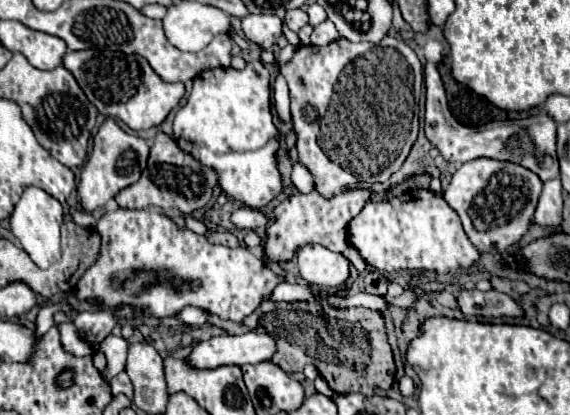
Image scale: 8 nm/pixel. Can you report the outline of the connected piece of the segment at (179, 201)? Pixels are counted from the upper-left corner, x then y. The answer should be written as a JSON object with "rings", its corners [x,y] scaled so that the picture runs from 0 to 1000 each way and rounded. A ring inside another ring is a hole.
{"rings":[[[275,318],[272,347],[265,352],[258,410],[240,434],[240,443],[230,443],[226,453],[216,453],[202,472],[202,482],[212,501],[275,496],[275,501],[286,501],[286,506],[311,501],[321,516],[335,516],[335,511],[353,506],[353,501],[363,496],[377,448],[381,448],[381,414],[374,405],[356,400],[335,371],[321,366],[300,328],[293,328],[286,318]]]}

